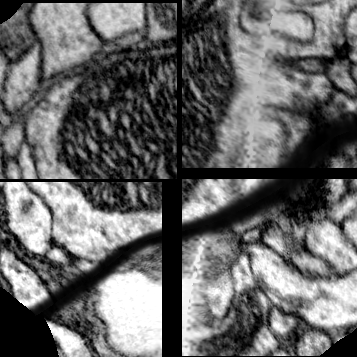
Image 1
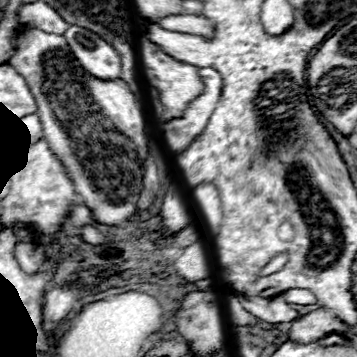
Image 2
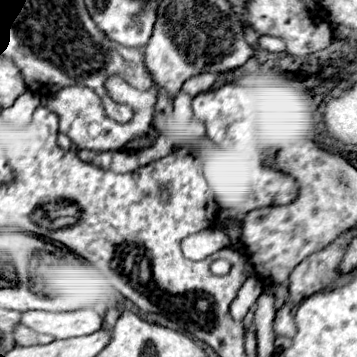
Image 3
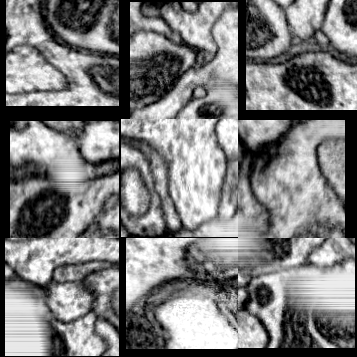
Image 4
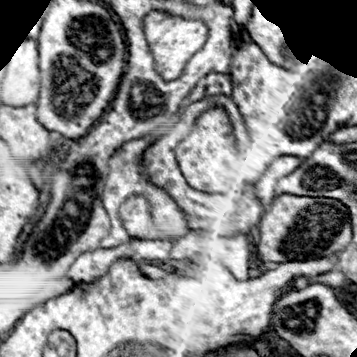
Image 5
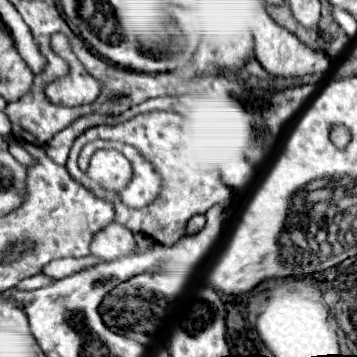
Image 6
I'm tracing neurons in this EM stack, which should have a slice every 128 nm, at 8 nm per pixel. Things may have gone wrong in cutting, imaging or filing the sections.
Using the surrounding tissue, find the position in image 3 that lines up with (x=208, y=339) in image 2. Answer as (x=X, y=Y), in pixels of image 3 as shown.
(x=339, y=192)

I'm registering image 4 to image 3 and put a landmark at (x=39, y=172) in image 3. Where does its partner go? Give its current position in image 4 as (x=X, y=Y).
(x=64, y=92)

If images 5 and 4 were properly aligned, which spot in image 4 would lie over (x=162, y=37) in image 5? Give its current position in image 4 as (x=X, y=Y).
(x=42, y=66)

